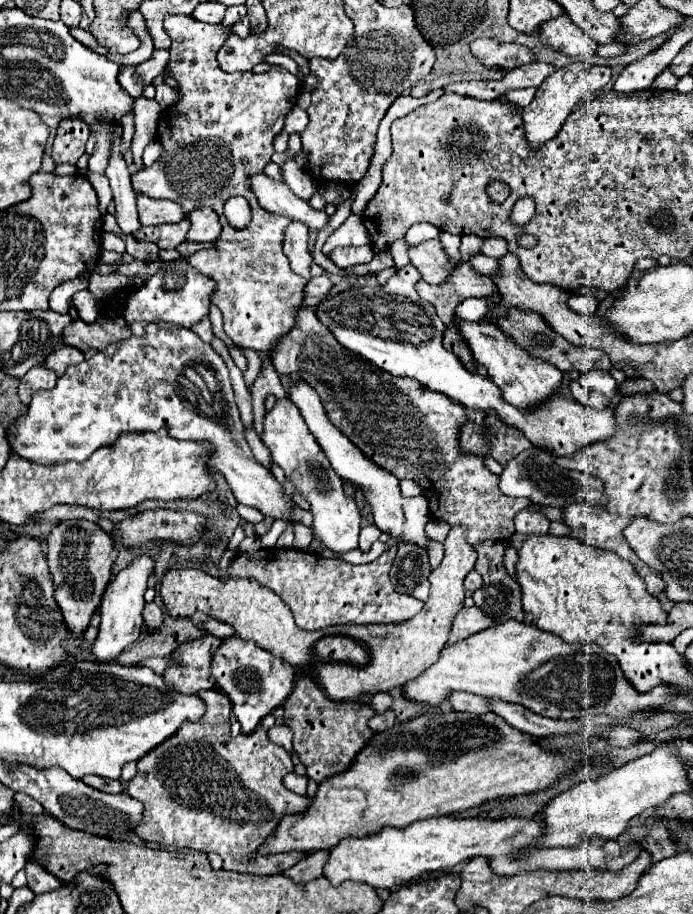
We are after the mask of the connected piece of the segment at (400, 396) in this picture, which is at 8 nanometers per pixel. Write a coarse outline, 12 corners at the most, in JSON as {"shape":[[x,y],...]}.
{"shape":[[300,306],[270,354],[468,542],[532,502],[462,454],[460,404],[342,348]]}

